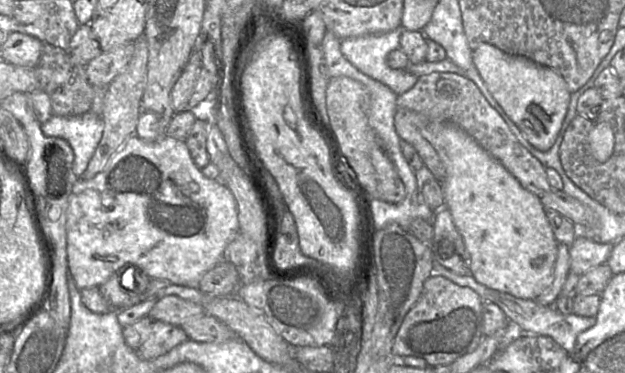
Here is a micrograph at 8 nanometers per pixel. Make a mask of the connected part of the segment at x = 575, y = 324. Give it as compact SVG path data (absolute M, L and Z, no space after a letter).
M434 259L431 276L433 275L445 277L461 287L468 287L472 289L480 296L483 302L490 302L497 305L510 321L515 322L519 326L520 330L524 334L539 334L551 337L567 352L572 352L574 350L578 335L594 326L597 320L595 316L583 317L573 313L564 315L558 312L553 305L540 305L536 302L536 300L517 298L510 294L488 288L476 281L472 275L458 275L438 264L434 261Z

